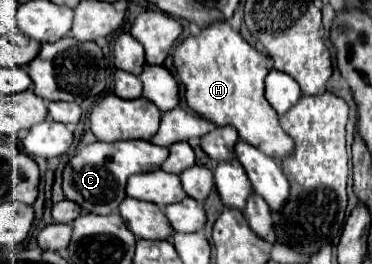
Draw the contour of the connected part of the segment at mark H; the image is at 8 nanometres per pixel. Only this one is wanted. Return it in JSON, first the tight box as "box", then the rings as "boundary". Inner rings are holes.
{"box":[172,21,292,159],"boundary":[[[214,21],[208,23],[198,35],[186,37],[180,45],[174,47],[172,53],[174,69],[178,75],[178,81],[184,85],[184,97],[192,111],[204,115],[206,119],[214,121],[216,125],[232,125],[238,131],[238,137],[256,149],[264,151],[270,157],[282,159],[288,153],[292,153],[292,139],[282,131],[278,123],[278,113],[272,109],[272,105],[264,97],[264,79],[268,75],[270,57],[256,51],[242,35],[240,31],[232,29],[230,21]]]}

